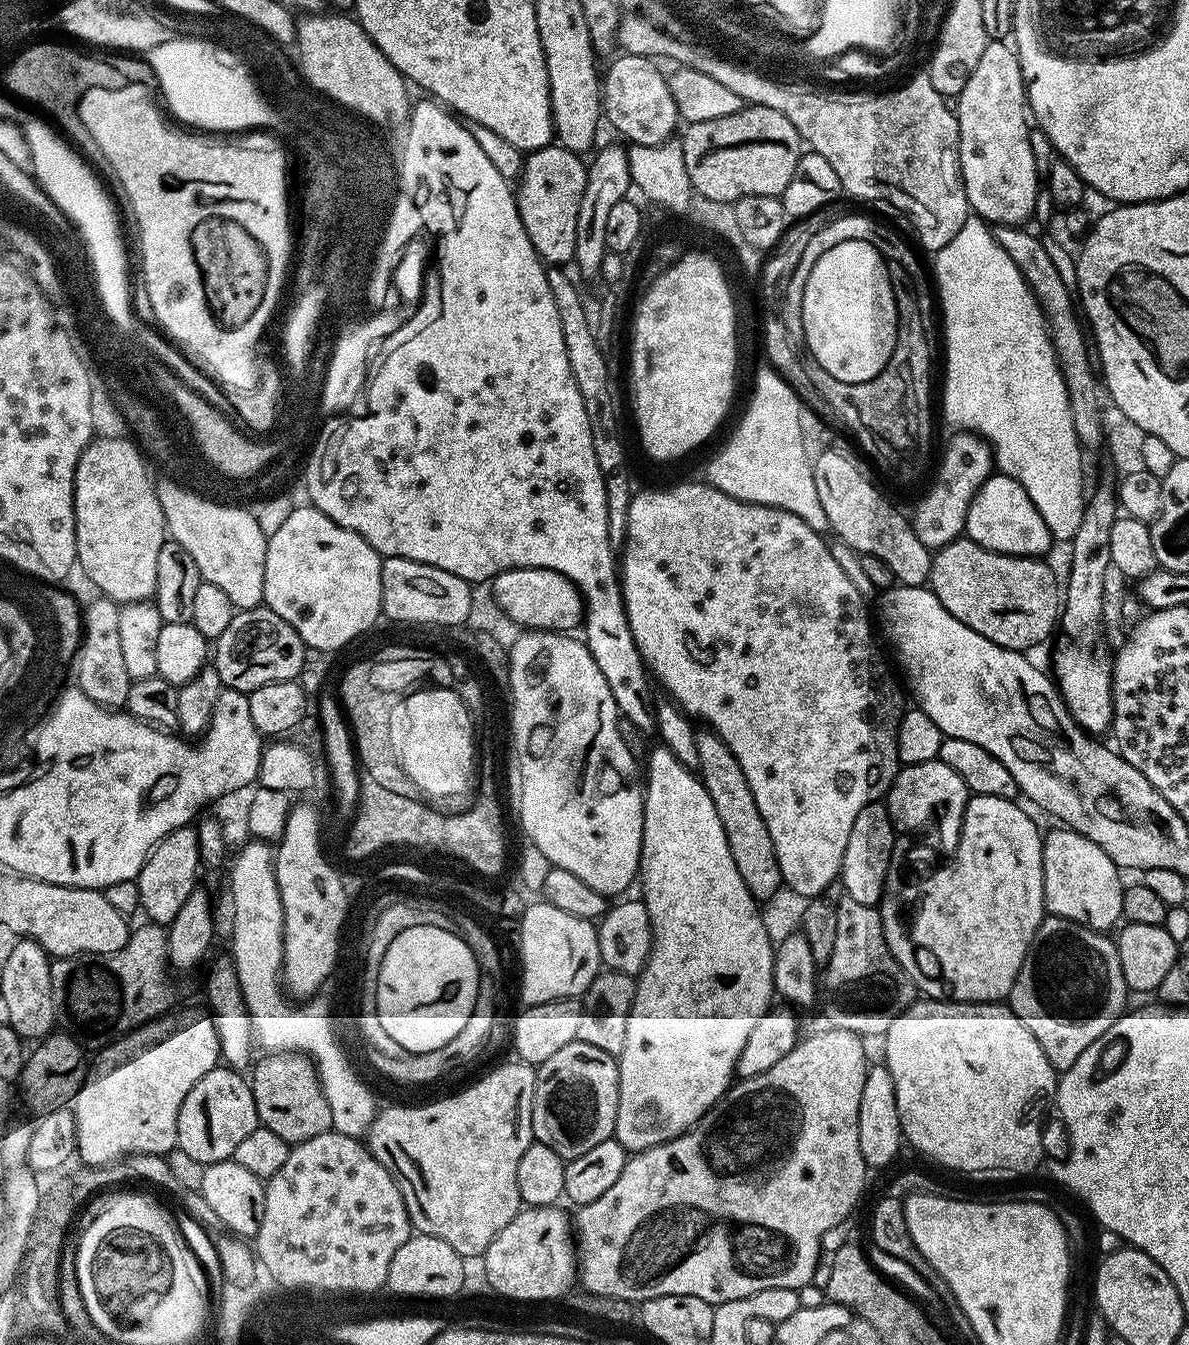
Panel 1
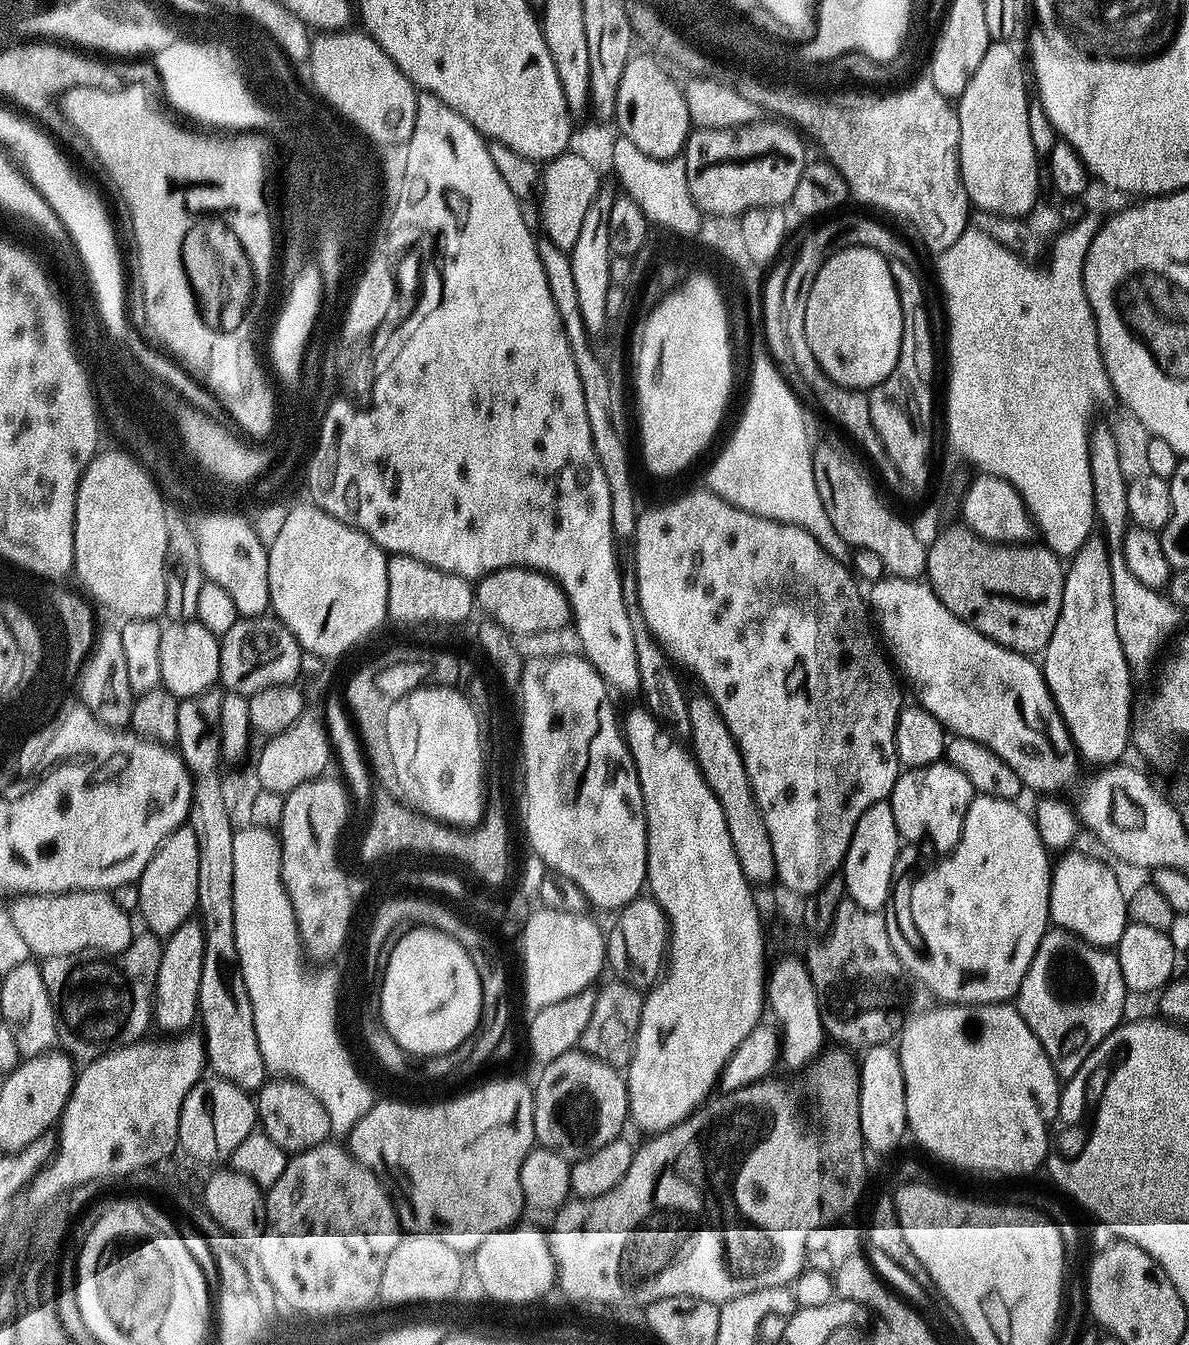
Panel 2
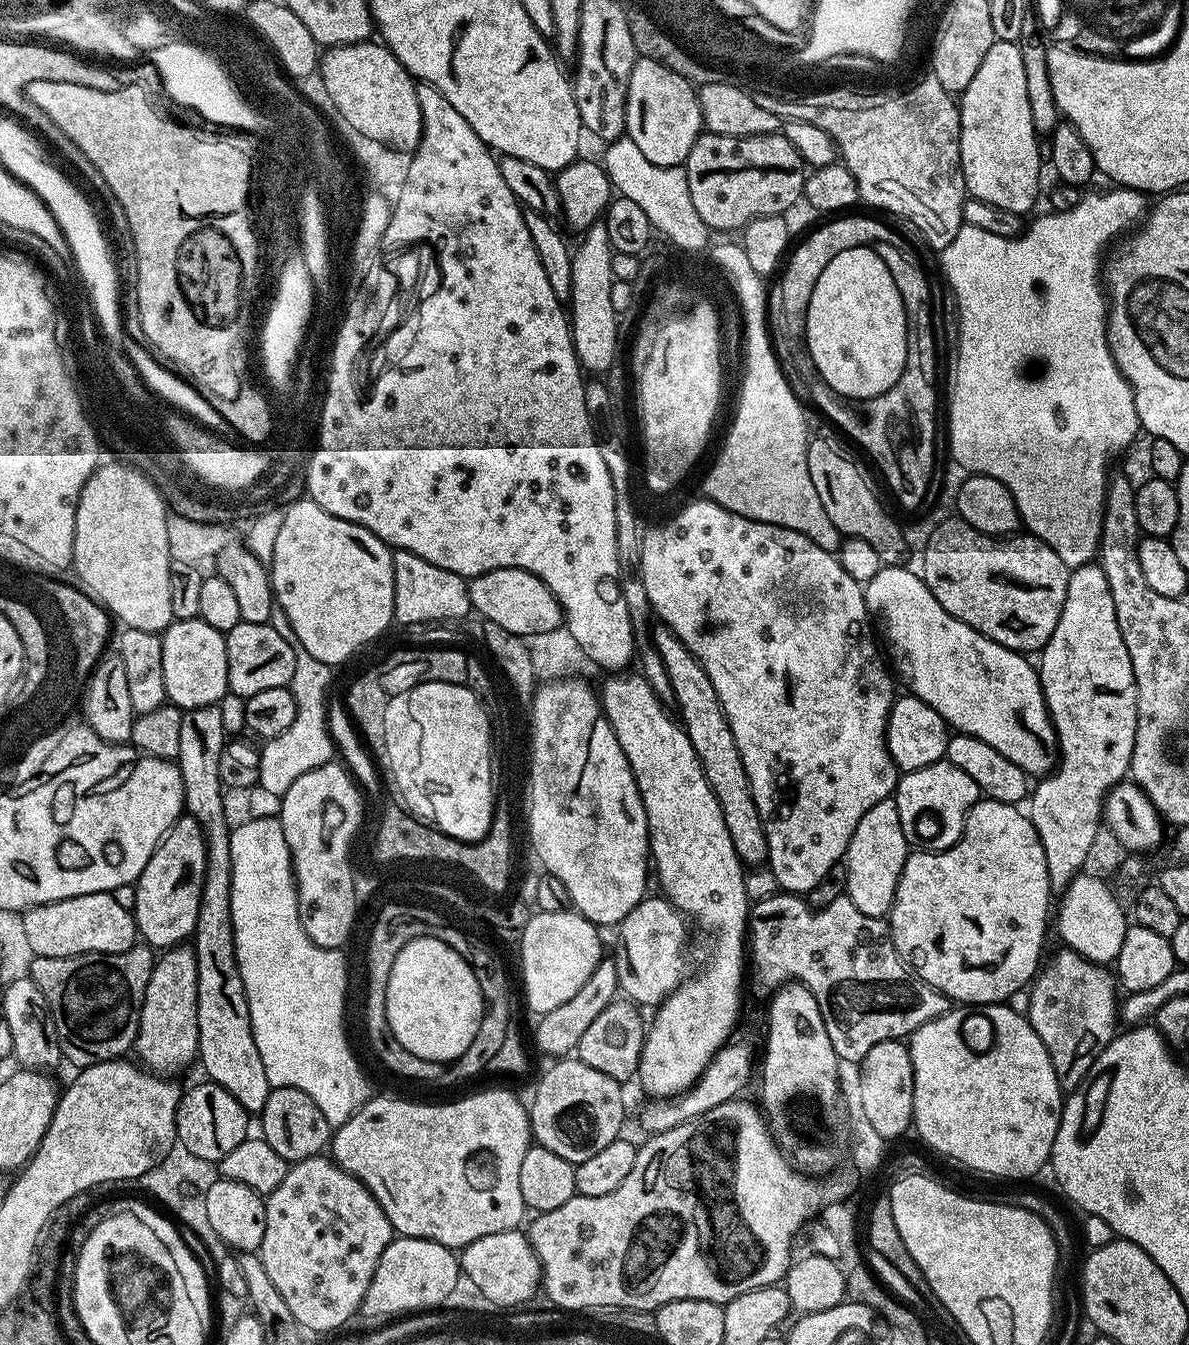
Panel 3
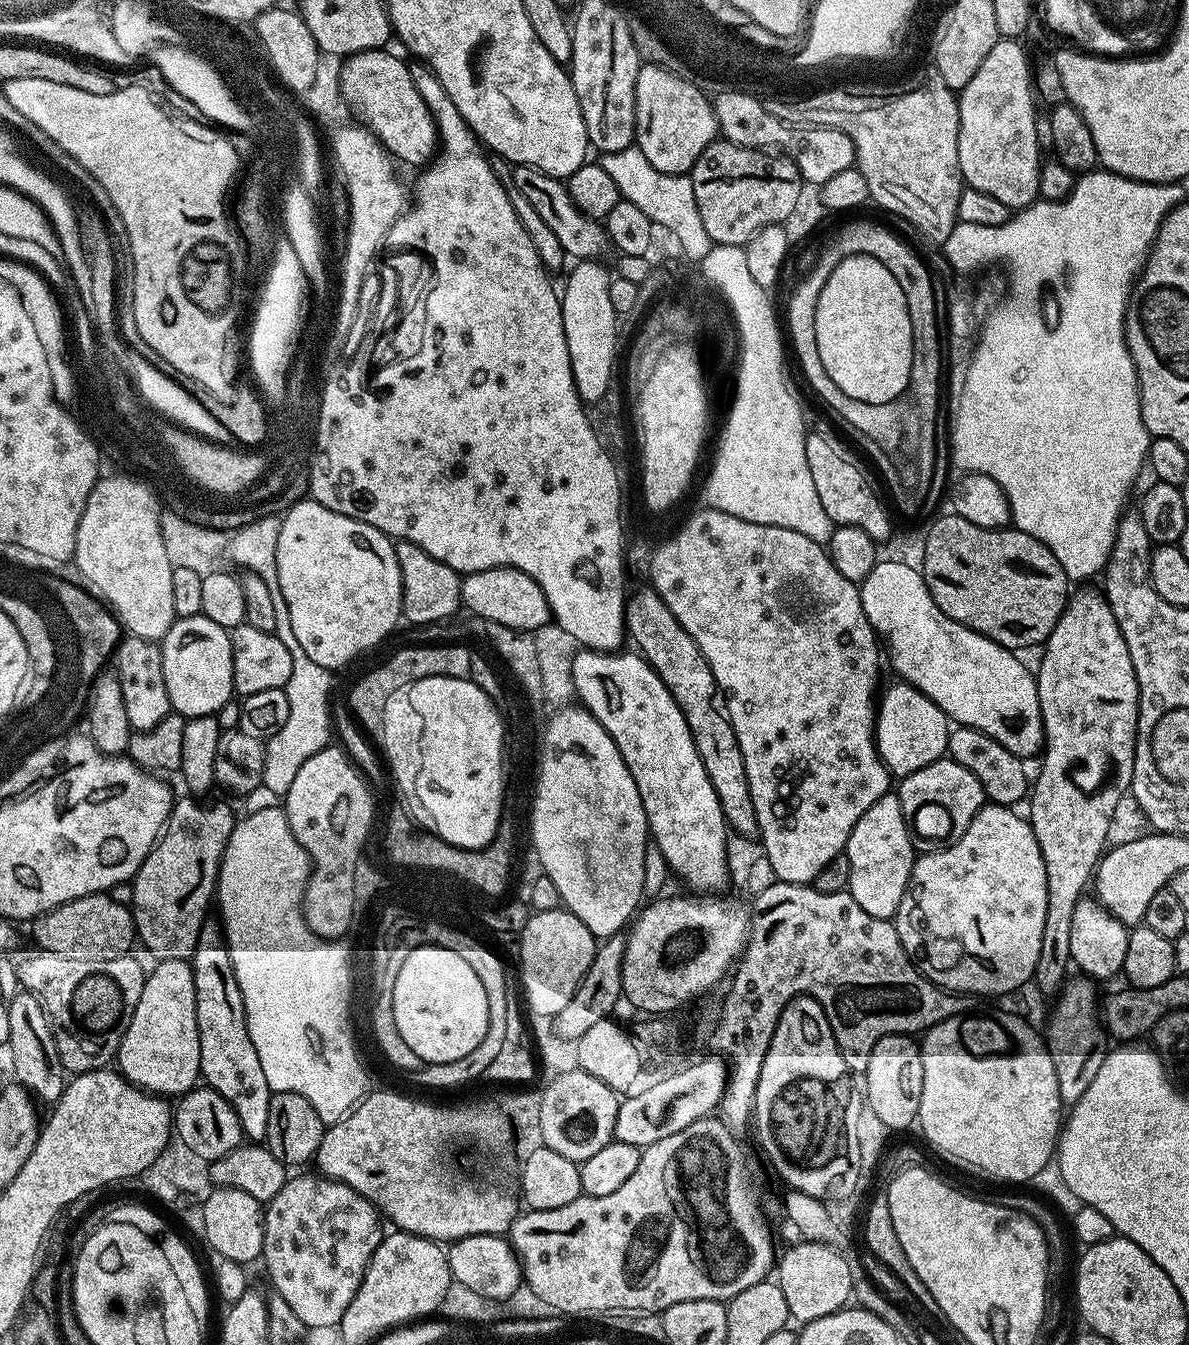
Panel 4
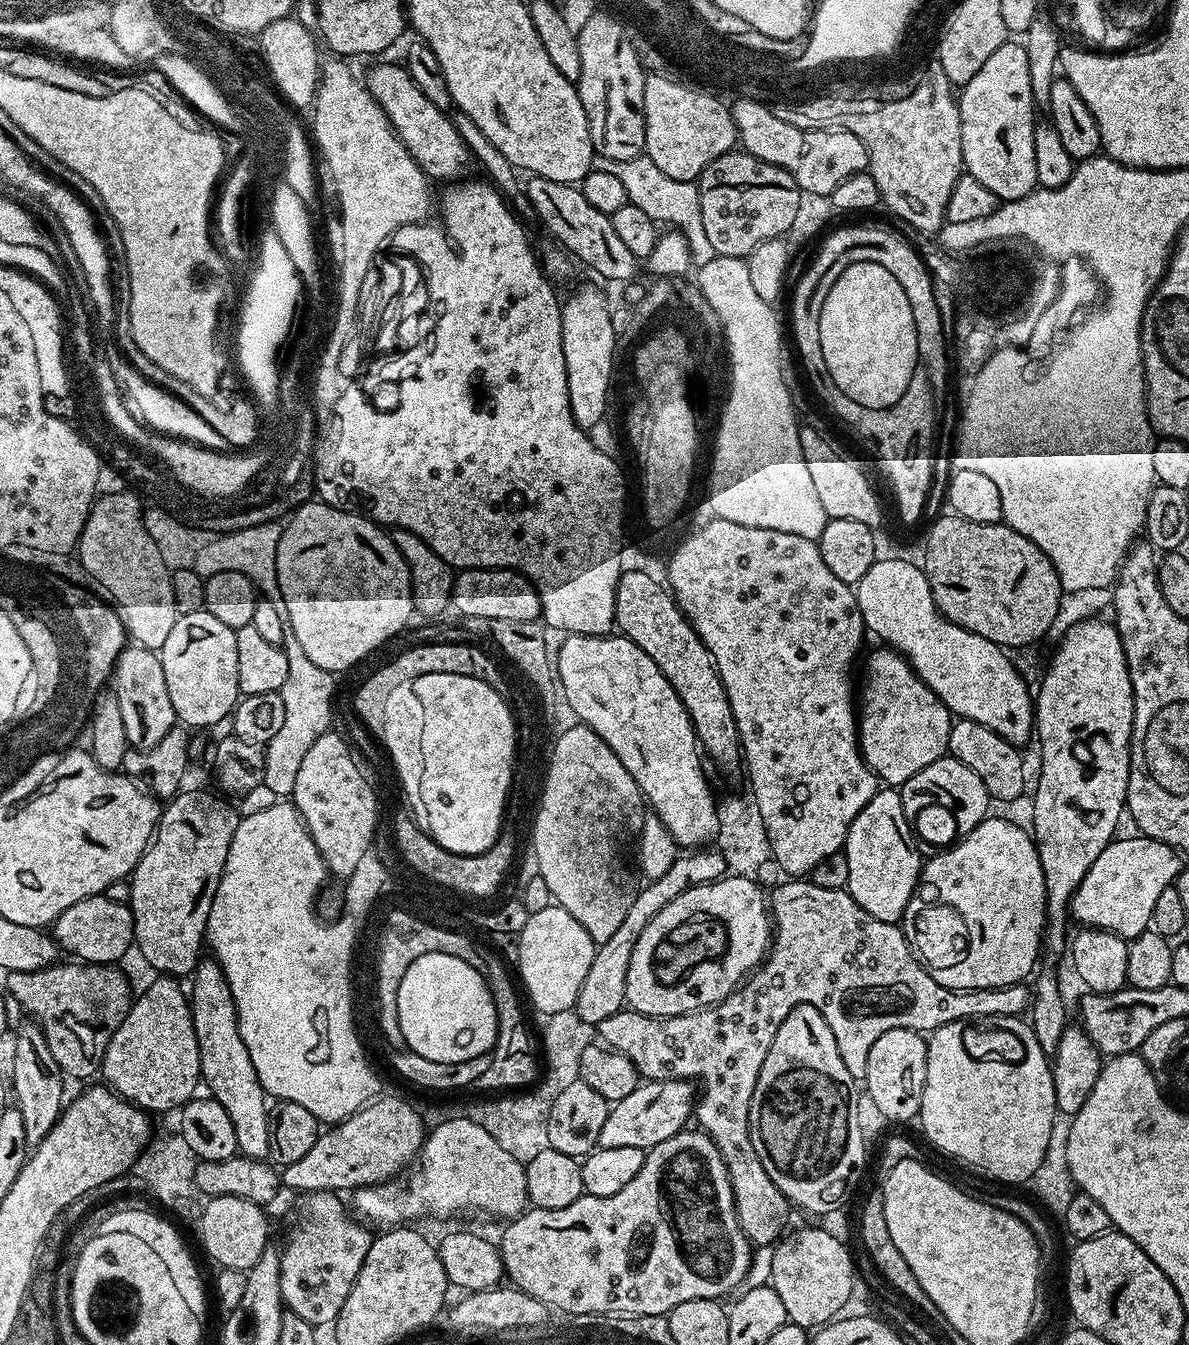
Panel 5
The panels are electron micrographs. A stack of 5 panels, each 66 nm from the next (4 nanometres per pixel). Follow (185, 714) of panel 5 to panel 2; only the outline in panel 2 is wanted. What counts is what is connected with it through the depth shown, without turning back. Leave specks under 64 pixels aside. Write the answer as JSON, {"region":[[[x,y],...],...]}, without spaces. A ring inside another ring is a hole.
{"region":[[[181,620],[161,627],[162,642],[158,642],[158,662],[162,666],[160,683],[177,701],[189,700],[203,692],[213,691],[220,679],[220,641],[197,620]]]}

